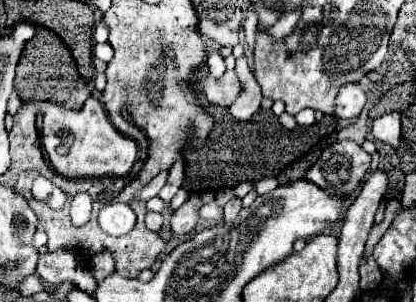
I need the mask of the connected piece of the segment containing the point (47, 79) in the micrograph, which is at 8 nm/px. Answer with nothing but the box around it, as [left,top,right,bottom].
[16,28,94,110]

